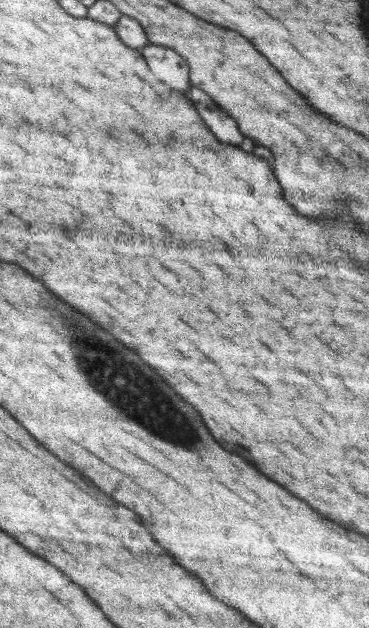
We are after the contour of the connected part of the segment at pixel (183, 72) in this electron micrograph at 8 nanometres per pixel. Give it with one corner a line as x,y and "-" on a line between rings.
148,44
141,48
151,72
167,86
177,90
189,90
189,68
186,60
169,47

